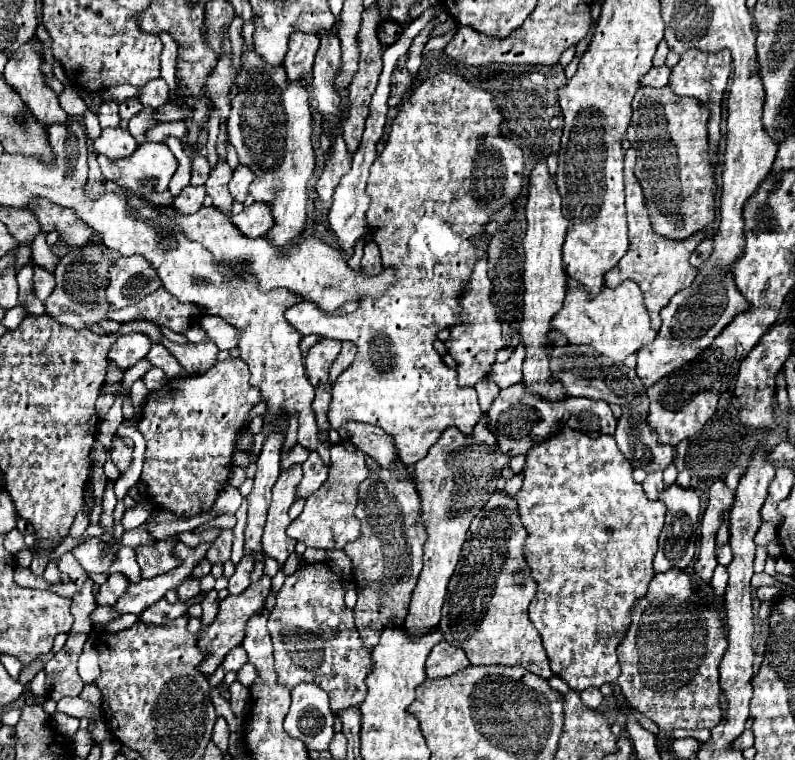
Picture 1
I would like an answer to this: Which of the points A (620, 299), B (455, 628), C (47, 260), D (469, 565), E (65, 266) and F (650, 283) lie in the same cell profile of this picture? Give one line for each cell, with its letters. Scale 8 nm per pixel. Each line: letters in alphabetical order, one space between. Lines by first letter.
A
B D
C
E
F

